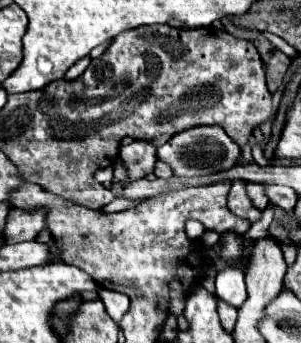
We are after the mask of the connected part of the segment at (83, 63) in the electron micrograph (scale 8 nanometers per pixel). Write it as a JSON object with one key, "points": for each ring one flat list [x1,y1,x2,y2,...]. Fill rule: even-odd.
{"points":[[84,57,84,59,76,61,76,63,66,71,64,79,66,79,66,81,74,81,74,79,78,79,78,77,84,73,84,69,88,67,88,63,90,63,90,57]]}

